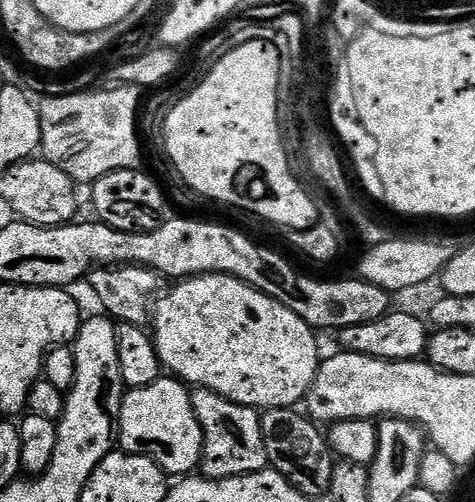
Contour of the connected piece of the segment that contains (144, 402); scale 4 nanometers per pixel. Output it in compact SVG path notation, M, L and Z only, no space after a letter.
M162 378L145 388L124 393L118 444L135 456L148 456L169 477L184 478L201 467L204 459L202 426L192 409L191 391L179 379Z

